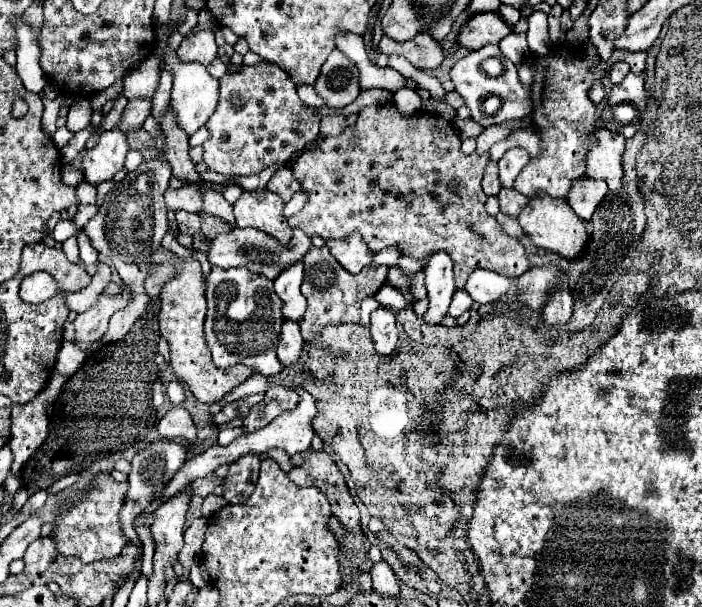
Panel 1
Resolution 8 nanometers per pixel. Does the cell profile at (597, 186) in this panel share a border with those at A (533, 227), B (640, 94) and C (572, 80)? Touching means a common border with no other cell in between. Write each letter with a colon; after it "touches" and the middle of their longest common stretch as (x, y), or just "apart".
A: touches (575, 212)
B: apart
C: touches (570, 185)

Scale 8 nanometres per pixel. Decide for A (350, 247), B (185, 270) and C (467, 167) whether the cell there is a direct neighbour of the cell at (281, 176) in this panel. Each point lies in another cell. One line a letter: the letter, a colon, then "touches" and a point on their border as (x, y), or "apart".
A: apart
B: apart
C: touches (295, 177)

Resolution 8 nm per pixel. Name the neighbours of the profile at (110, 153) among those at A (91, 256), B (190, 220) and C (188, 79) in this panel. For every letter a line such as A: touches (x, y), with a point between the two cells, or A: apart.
A: apart
B: apart
C: apart

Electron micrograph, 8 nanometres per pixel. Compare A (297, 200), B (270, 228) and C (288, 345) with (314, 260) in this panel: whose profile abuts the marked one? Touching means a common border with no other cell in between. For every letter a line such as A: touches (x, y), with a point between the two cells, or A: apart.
A: apart
B: apart
C: touches (301, 334)

